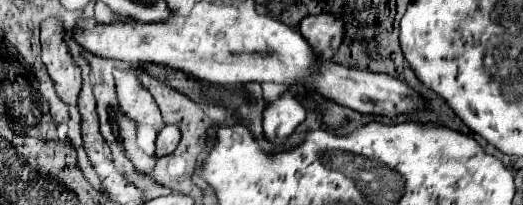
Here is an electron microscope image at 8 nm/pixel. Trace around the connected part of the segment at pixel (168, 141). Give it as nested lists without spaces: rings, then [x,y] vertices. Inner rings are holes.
[[[165,125],[159,135],[157,135],[157,141],[155,141],[155,157],[163,157],[163,155],[169,155],[175,151],[175,147],[179,145],[179,127],[177,125]]]

